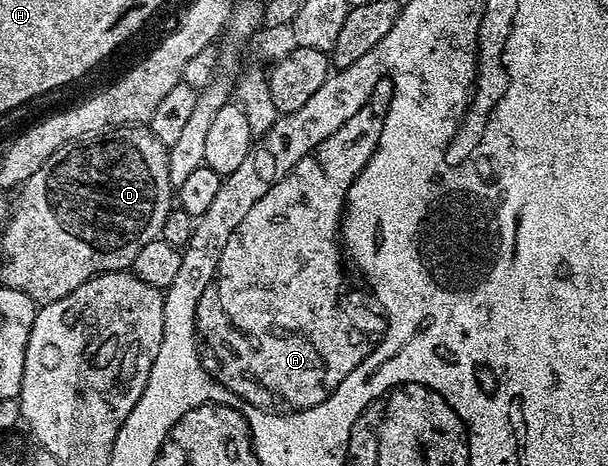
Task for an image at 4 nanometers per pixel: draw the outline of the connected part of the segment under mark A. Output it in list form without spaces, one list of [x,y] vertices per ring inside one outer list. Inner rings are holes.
[[[365,103],[350,121],[323,139],[282,181],[254,201],[250,213],[230,233],[230,241],[226,241],[216,266],[216,276],[196,306],[196,330],[203,346],[208,346],[220,362],[220,382],[264,411],[287,413],[322,405],[384,337],[386,320],[375,306],[363,307],[356,299],[340,299],[344,271],[340,268],[342,243],[338,236],[342,231],[344,205],[348,202],[350,185],[370,161],[382,137],[385,108],[374,104]],[[312,195],[316,195],[316,215],[311,215],[312,207],[308,204]]]

